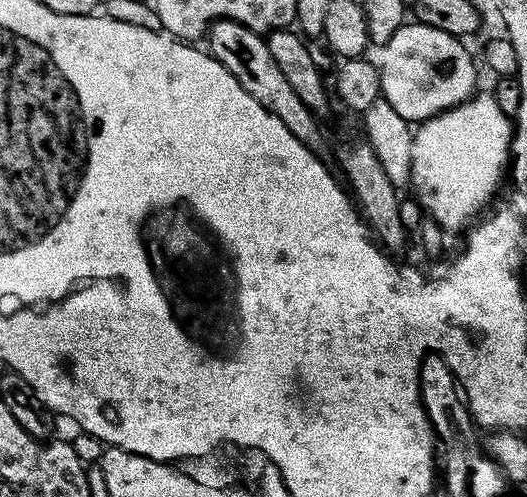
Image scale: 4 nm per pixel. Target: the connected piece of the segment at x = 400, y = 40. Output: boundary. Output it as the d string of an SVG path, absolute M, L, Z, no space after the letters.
M406 21L400 29L386 44L380 62L382 73L382 93L381 98L387 99L408 121L425 121L434 118L435 115L442 114L443 111L449 111L450 108L458 106L459 103L465 103L467 99L475 94L474 91L474 63L470 60L470 55L466 52L467 44L463 40L456 39L454 36L444 33L440 29L432 29L428 25L417 21Z

